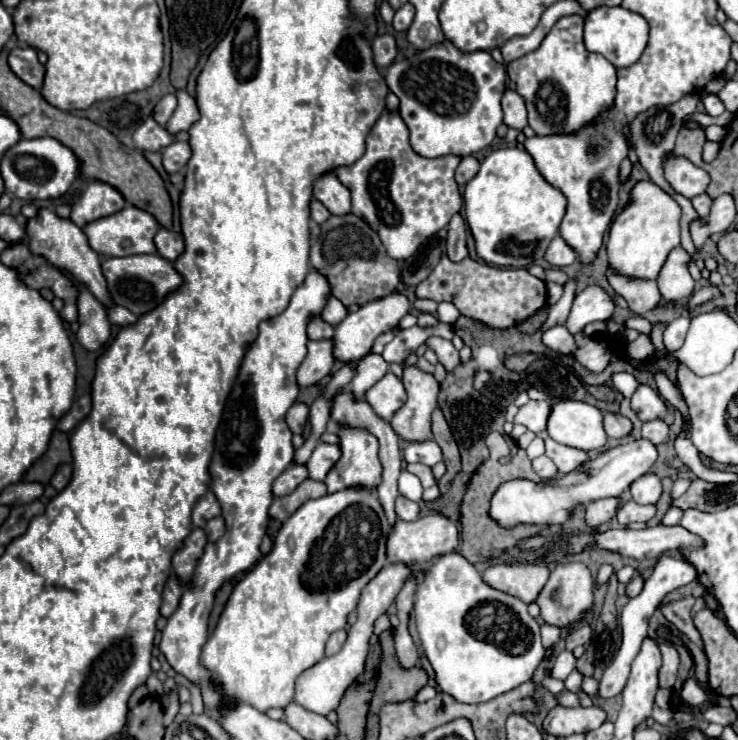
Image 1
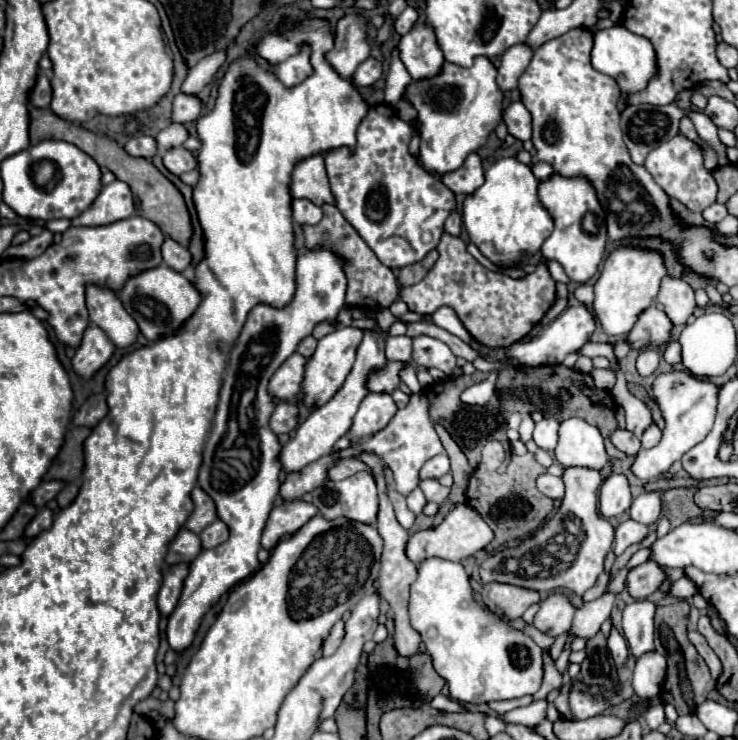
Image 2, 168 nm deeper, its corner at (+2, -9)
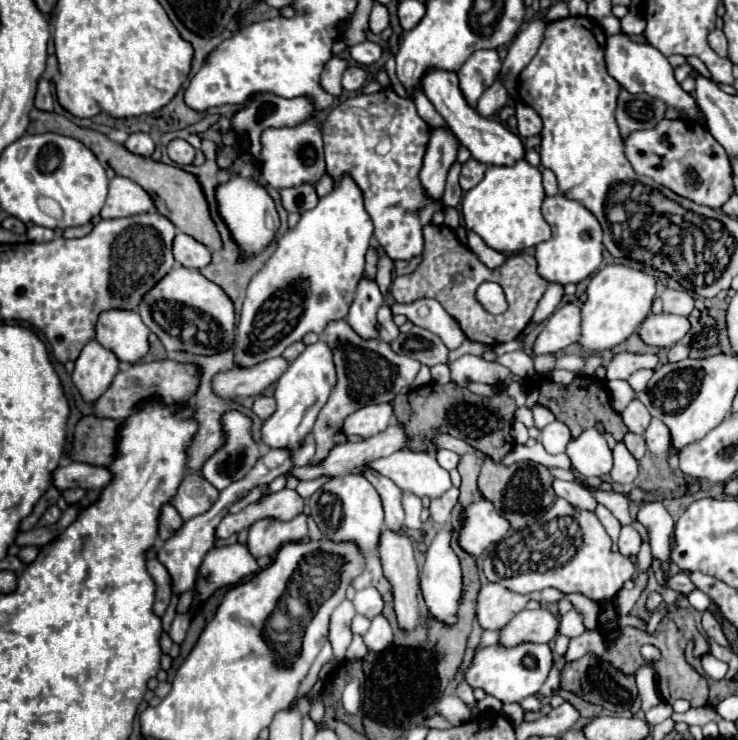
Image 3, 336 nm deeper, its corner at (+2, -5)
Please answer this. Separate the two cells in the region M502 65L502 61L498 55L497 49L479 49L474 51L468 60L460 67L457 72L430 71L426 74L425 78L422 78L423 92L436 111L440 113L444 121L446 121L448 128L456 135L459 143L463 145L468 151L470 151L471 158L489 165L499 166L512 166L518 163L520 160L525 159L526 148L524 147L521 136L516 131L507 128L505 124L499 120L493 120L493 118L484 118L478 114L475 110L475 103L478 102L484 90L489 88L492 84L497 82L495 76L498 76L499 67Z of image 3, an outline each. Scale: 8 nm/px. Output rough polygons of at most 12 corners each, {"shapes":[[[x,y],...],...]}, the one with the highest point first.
{"shapes":[[[479,49],[457,71],[462,93],[475,107],[497,82],[497,49]],[[430,71],[423,92],[471,158],[512,166],[521,136],[468,104],[457,72]]]}

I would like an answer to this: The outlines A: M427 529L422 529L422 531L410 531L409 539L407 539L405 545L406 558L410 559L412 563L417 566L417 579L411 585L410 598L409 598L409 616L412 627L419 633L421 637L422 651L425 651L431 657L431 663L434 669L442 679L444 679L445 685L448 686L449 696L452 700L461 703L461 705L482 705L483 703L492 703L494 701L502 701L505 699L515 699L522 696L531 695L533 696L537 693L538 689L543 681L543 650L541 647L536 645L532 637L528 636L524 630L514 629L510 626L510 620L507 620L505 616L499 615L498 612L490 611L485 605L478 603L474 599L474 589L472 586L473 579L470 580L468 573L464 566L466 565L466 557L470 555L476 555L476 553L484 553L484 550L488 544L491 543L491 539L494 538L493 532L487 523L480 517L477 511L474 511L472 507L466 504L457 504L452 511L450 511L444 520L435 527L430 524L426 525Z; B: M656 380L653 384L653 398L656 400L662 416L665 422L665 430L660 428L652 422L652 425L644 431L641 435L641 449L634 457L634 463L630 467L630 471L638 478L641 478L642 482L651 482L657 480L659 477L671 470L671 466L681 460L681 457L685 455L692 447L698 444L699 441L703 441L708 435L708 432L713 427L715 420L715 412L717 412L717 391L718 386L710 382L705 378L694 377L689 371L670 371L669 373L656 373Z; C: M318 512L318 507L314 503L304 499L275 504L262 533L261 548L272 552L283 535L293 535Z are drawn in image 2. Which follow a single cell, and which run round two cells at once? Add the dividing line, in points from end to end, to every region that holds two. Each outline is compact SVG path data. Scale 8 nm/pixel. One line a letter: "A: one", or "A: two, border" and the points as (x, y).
A: two, border (465, 563), (438, 556), (429, 556), (418, 566)
B: two, border (663, 430), (656, 444), (641, 448)
C: one

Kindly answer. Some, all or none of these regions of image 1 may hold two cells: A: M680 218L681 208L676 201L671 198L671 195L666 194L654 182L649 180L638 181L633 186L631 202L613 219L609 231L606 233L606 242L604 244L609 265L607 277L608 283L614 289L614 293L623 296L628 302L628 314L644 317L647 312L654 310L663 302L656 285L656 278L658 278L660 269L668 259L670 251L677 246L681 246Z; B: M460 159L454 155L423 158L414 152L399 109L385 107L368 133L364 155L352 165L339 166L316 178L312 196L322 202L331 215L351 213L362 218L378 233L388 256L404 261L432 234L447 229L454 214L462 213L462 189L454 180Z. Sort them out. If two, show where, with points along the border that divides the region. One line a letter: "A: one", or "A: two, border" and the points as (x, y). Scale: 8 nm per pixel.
A: two, border (608, 268), (628, 277), (649, 278), (655, 281)
B: two, border (335, 170), (335, 176), (349, 191), (351, 212)

